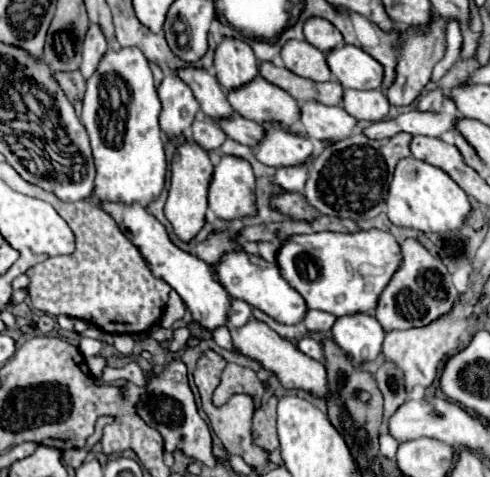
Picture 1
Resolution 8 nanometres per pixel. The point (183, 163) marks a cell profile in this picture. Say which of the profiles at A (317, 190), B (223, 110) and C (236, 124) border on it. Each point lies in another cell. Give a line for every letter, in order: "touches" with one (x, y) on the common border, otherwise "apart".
A: apart
B: apart
C: apart

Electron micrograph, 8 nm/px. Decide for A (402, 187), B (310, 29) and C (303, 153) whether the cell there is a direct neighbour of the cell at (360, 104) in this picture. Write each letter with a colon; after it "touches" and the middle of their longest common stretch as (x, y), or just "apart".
A: apart
B: apart
C: apart

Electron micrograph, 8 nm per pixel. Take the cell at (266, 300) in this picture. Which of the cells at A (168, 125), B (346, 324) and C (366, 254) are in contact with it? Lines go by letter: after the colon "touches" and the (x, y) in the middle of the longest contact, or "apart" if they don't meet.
A: apart
B: apart
C: touches (292, 286)

